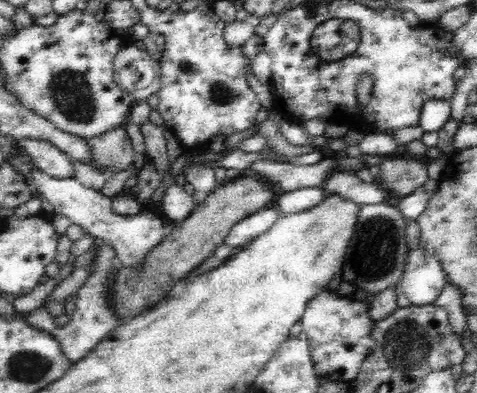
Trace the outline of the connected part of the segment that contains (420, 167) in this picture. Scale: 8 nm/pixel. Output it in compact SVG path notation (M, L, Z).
M385 158L380 164L382 187L394 196L405 197L424 187L428 177L428 161L415 158Z

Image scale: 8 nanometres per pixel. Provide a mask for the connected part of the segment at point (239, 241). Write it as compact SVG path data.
M264 207L257 210L237 222L228 232L228 236L225 236L223 244L232 248L243 248L257 236L268 232L280 215L281 213L274 208Z

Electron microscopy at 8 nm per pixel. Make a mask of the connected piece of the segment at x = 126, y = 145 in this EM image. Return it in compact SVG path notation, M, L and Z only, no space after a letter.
M125 127L86 137L84 143L90 147L88 164L107 176L124 171L135 163L136 155Z

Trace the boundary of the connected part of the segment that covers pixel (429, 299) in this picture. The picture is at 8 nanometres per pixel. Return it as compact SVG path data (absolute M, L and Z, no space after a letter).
M424 249L410 250L401 274L400 286L412 305L432 304L447 282L440 262Z

